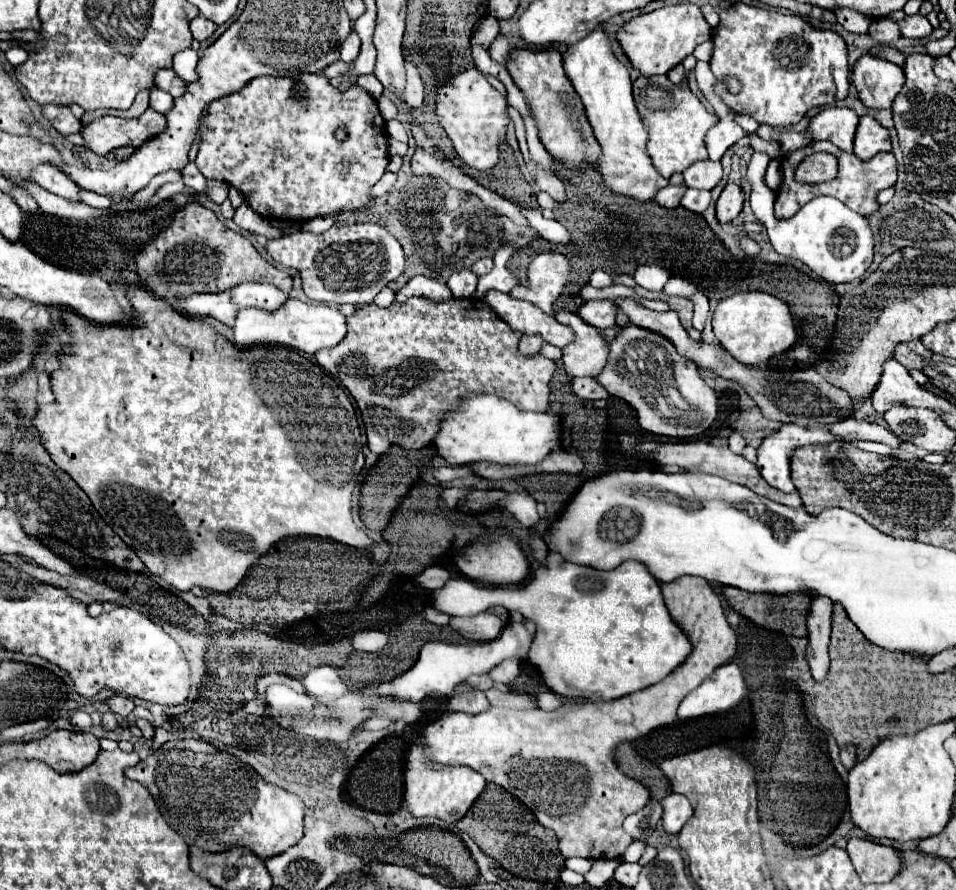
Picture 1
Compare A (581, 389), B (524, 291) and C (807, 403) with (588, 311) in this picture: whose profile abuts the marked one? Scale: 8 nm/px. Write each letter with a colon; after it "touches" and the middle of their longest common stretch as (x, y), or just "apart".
A: apart
B: apart
C: touches (615, 305)

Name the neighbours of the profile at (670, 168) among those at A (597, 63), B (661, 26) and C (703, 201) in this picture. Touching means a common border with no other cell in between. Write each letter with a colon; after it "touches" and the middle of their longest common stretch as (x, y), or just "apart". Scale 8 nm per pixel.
A: touches (647, 134)
B: touches (653, 76)
C: apart

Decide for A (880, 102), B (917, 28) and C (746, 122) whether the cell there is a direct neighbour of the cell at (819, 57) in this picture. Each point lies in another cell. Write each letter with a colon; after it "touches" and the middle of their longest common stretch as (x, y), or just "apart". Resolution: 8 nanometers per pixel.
A: touches (850, 77)
B: apart
C: touches (750, 115)

